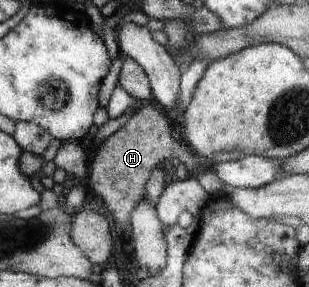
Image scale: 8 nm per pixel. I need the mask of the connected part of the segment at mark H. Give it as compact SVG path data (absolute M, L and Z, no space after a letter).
M149 101L133 113L127 124L107 137L91 156L91 172L87 187L103 199L116 220L115 225L118 225L122 232L123 240L129 241L131 214L145 196L152 171L156 167L161 167L165 160L182 162L189 176L196 178L208 170L214 170L212 166L216 164L201 158L185 142L176 140L170 118L164 110L150 106Z

